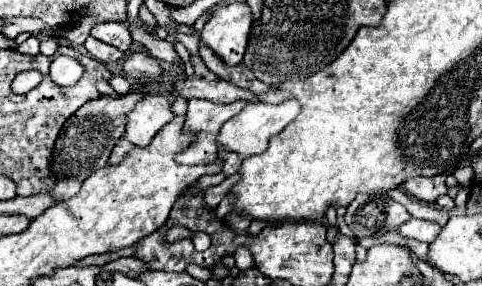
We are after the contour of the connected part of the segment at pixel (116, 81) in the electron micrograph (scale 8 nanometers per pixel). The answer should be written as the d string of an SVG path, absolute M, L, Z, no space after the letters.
M113 74L113 78L109 80L109 84L113 86L113 90L117 92L117 94L127 94L127 92L131 92L135 86L125 78L125 76L121 76L121 74Z

